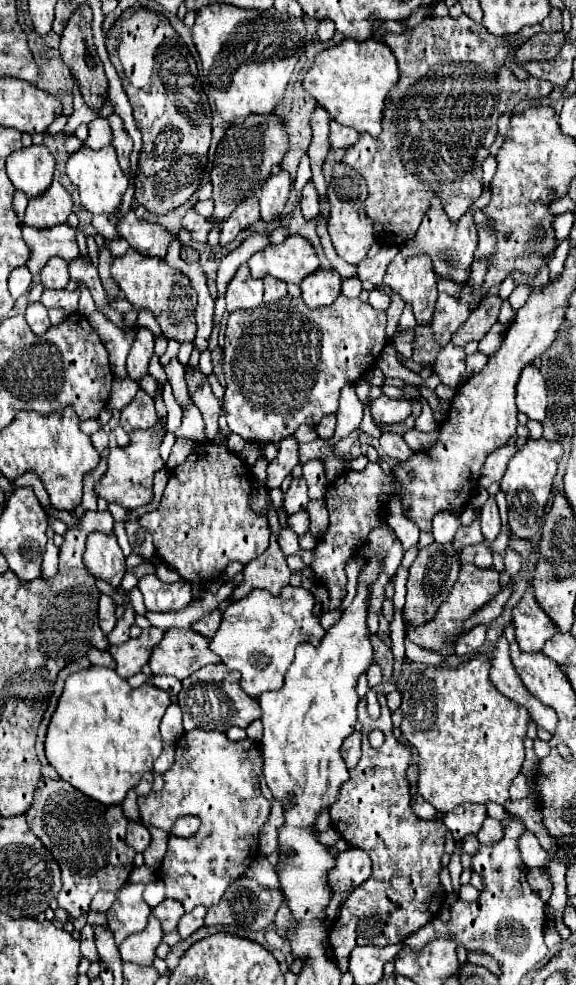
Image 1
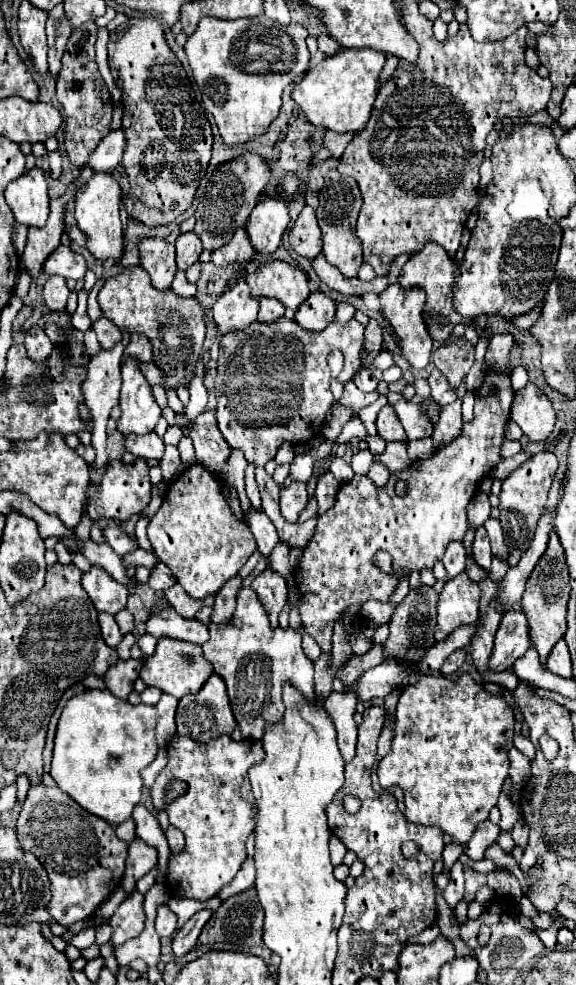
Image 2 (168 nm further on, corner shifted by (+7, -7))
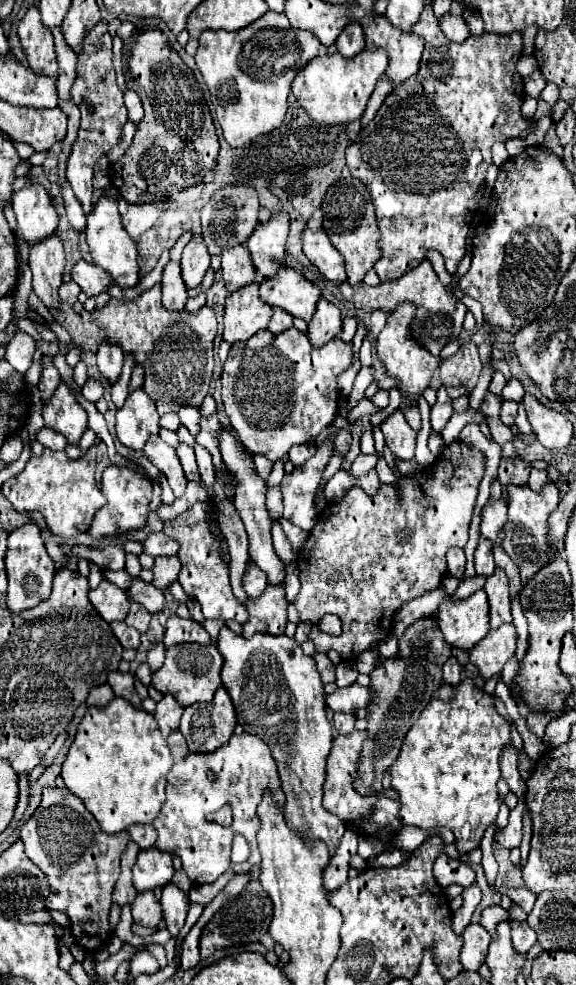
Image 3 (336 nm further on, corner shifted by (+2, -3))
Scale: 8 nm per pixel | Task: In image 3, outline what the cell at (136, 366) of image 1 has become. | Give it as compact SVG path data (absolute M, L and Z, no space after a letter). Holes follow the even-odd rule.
M141 389L133 391L125 405L117 409L117 439L135 451L141 451L151 435L159 435L159 413L149 395Z

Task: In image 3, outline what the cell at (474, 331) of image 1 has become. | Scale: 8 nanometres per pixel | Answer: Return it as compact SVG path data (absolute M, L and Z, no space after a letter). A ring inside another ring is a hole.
M467 345L467 349L461 349L455 357L441 361L439 373L441 373L441 383L451 395L451 399L457 399L459 395L471 395L471 391L477 385L477 377L481 373L477 347Z

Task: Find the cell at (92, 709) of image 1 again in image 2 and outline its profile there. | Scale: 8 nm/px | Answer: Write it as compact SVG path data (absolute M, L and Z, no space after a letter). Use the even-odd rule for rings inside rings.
M86 689L68 699L56 727L50 775L80 807L106 819L112 825L126 821L140 803L140 771L158 753L154 739L156 707L132 705L114 697L108 689Z

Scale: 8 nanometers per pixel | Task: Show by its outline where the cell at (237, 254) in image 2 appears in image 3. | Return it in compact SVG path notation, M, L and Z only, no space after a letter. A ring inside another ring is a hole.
M245 245L233 247L231 251L223 251L221 271L227 293L233 293L255 281L255 269L251 267L251 255L247 255Z

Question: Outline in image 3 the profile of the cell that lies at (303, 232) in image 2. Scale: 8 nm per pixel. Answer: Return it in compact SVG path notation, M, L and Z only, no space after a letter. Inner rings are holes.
M305 229L303 233L303 251L307 259L319 269L319 273L335 283L335 287L343 285L347 281L345 273L345 261L343 255L331 245L325 231L313 233L311 229Z

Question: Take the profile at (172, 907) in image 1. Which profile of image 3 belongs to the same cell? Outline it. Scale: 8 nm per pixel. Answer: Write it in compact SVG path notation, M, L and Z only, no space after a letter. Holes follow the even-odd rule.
M169 883L167 887L163 887L161 905L163 905L167 929L171 931L173 937L177 937L177 933L185 925L185 917L187 917L187 911L189 911L189 895L183 893L177 885Z

